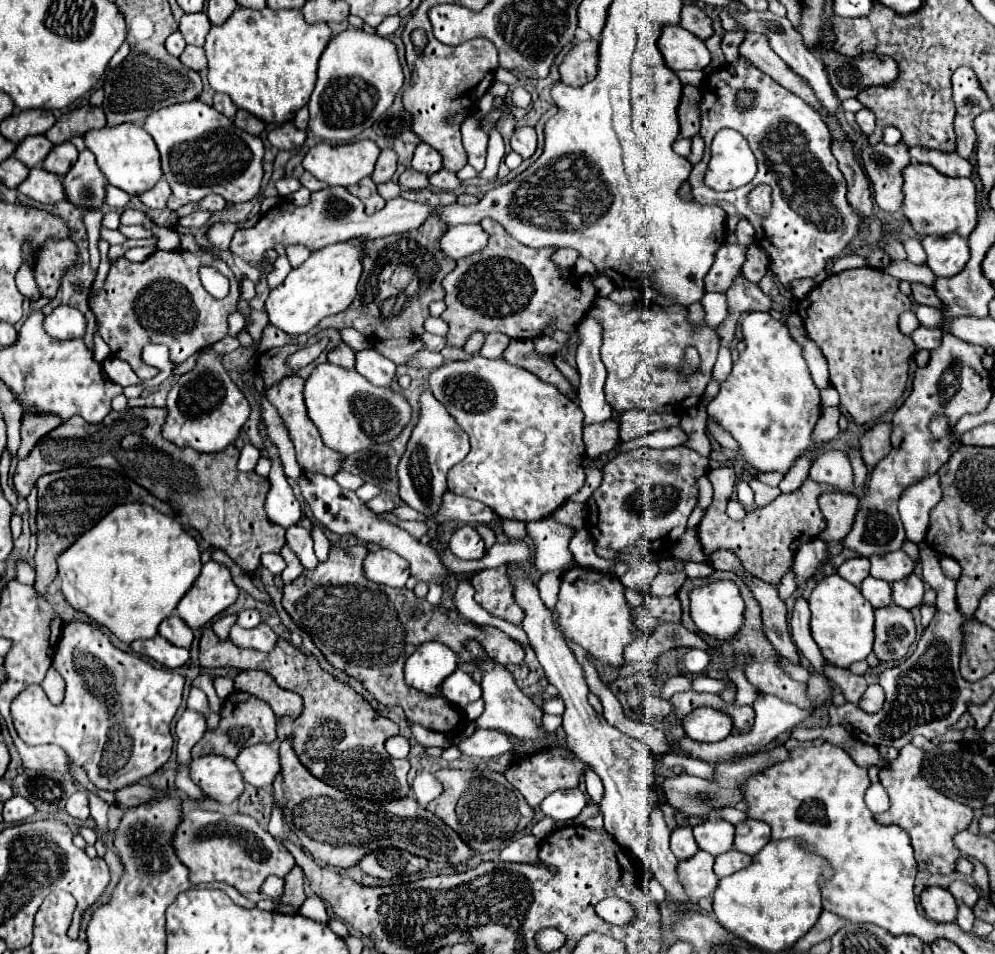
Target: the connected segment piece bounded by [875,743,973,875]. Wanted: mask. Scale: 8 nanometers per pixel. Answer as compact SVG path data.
M909 743L899 751L899 757L895 761L889 761L889 769L879 771L879 781L891 799L891 807L875 819L881 825L899 825L911 835L919 871L949 875L955 871L955 861L961 855L959 849L953 845L953 837L955 833L969 827L973 809L959 805L953 799L947 799L939 791L931 789L921 777L921 759L923 751Z

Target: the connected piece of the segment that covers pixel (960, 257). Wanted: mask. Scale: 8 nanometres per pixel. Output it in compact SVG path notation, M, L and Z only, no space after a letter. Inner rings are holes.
M961 235L923 237L921 243L927 253L927 265L937 277L953 277L969 261L969 247Z

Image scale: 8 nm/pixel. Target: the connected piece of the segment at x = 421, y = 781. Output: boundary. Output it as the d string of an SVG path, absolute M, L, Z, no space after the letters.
M431 773L417 775L415 781L413 781L413 785L411 785L411 789L413 789L415 799L417 799L419 805L423 805L423 807L425 807L429 801L437 799L437 797L443 793L443 785L441 785Z

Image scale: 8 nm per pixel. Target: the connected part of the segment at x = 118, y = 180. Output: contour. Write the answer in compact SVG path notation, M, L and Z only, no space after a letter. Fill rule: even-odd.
M123 123L117 127L103 127L103 129L89 131L83 139L87 149L97 157L97 165L105 173L107 181L133 197L145 193L145 189L151 189L163 177L161 159L155 141L139 125Z

